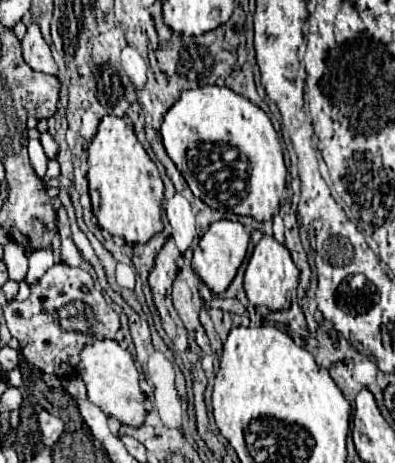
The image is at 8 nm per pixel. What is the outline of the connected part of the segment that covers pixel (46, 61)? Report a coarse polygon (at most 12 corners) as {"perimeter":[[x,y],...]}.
{"perimeter":[[32,22],[22,40],[24,60],[38,72],[56,74],[58,66]]}

